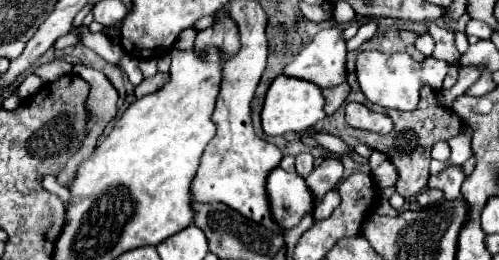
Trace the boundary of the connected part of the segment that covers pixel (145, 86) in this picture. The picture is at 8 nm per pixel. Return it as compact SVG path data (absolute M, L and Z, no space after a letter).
M155 74L153 78L149 78L149 80L143 80L137 88L135 88L135 96L137 98L143 98L143 96L147 96L147 94L153 94L153 92L157 92L165 82L169 80L169 74Z

